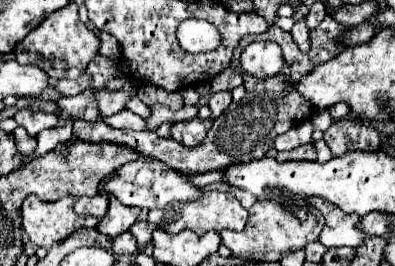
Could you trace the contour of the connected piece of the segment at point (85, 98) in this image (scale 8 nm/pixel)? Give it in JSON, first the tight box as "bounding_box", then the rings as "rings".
{"bounding_box":[55,89,99,127],"rings":[[[87,89],[85,93],[79,93],[75,97],[61,97],[57,101],[57,125],[55,127],[63,127],[69,119],[83,119],[83,121],[97,121],[99,111],[95,109],[95,101],[91,101],[91,89]]]}

